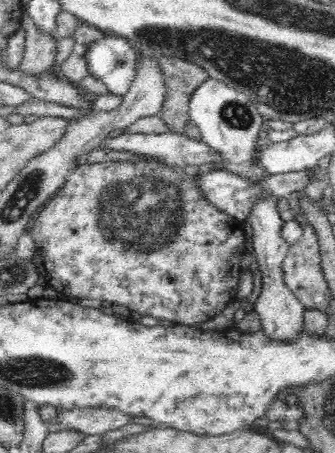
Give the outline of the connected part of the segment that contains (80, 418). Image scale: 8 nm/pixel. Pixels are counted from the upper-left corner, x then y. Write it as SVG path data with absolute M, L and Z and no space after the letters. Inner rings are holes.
M115 408L62 409L47 426L50 433L62 428L73 428L86 435L100 435L126 426L130 418L132 415Z

